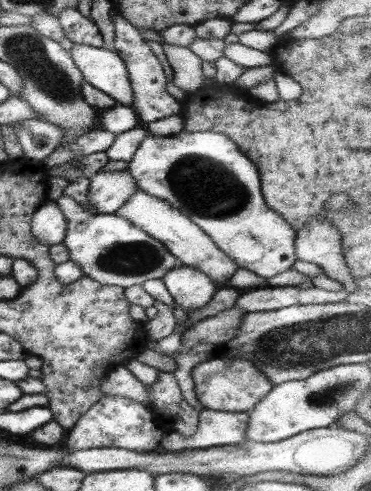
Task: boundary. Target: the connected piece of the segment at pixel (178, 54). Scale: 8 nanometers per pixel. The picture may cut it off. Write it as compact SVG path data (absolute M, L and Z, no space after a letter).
M164 44L162 48L171 66L175 87L194 93L206 86L207 81L201 74L201 60L189 48Z

